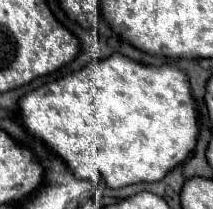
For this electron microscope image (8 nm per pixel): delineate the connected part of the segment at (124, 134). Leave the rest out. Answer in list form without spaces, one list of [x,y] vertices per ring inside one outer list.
[[[123,54],[95,60],[85,67],[31,90],[19,100],[23,128],[45,142],[71,172],[81,164],[93,166],[109,188],[137,182],[159,182],[169,170],[189,158],[197,142],[197,112],[191,98],[187,76],[175,66],[143,66]]]

